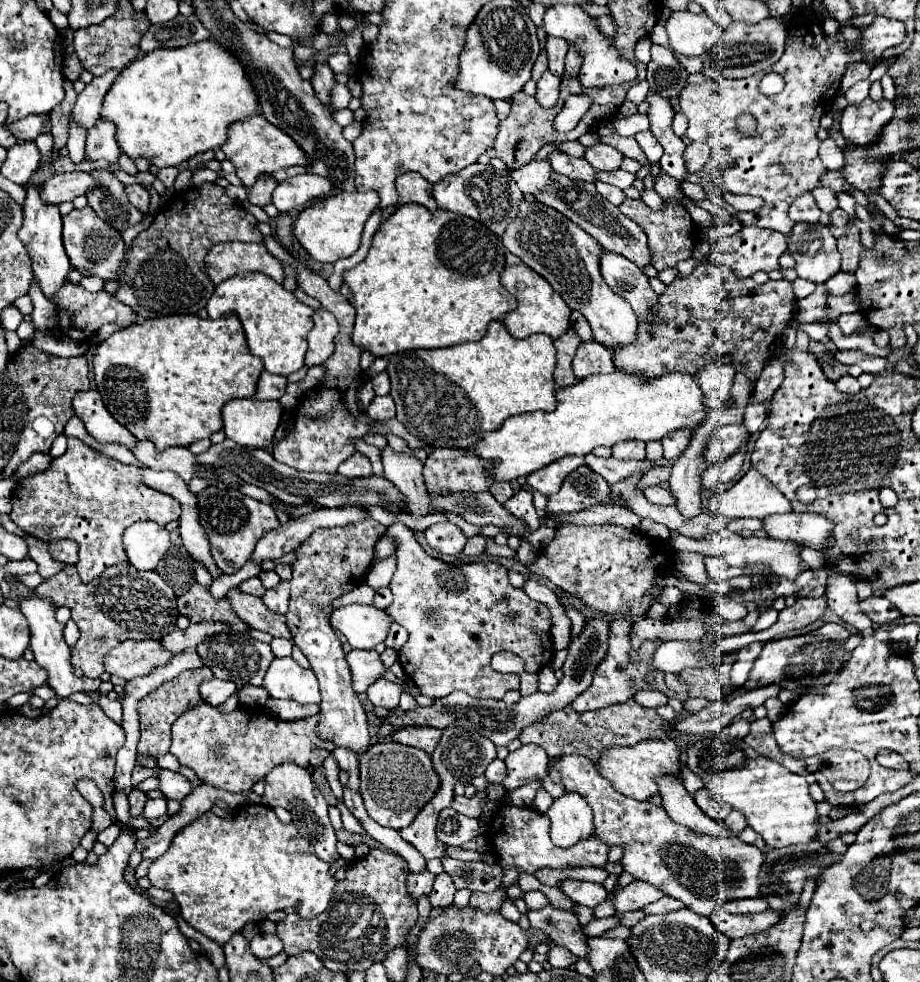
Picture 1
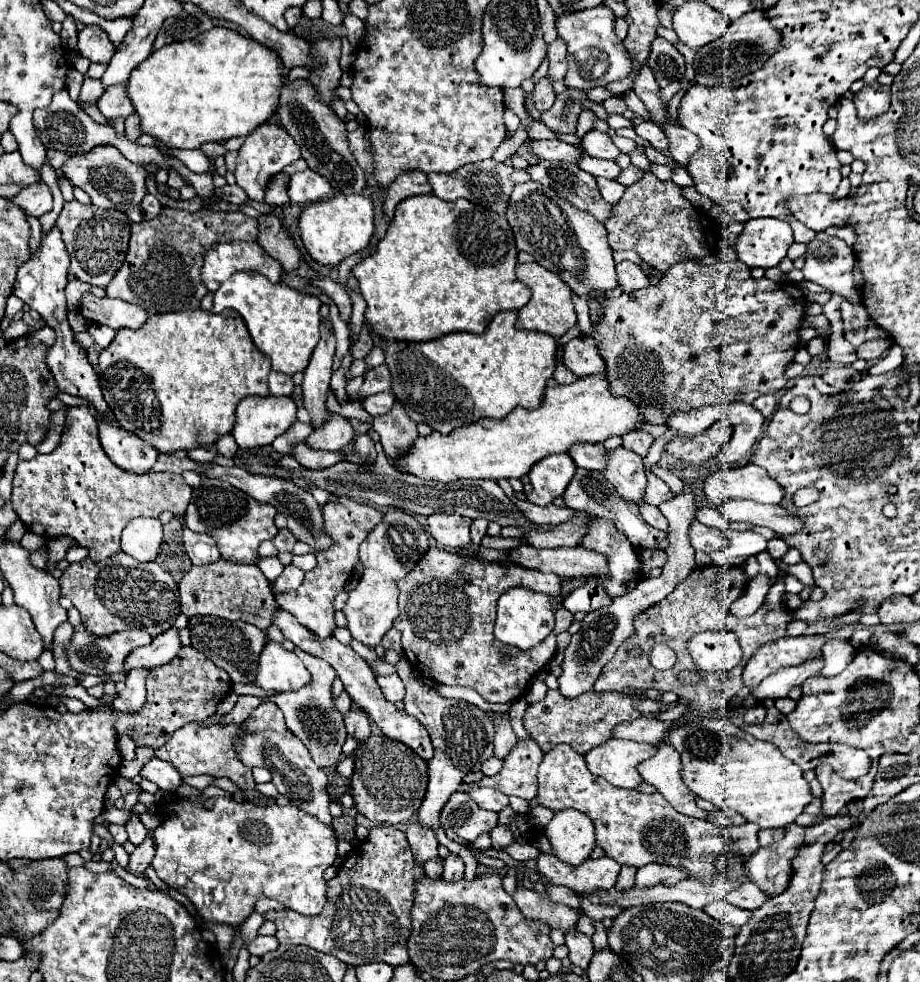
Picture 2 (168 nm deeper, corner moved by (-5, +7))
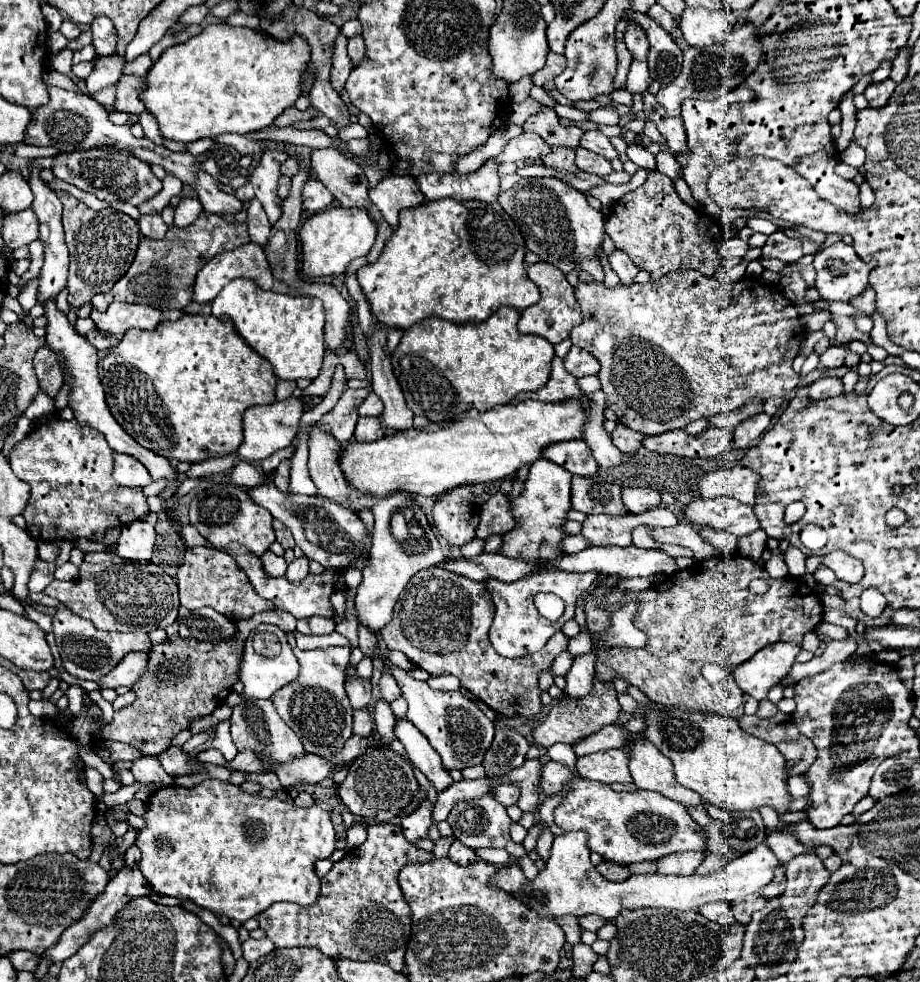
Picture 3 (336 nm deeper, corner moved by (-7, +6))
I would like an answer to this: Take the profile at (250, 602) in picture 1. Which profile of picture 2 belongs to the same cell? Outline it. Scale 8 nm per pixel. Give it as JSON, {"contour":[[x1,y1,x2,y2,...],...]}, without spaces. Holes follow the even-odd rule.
{"contour":[[278,610,278,612,276,612,274,624,280,626,280,630,284,632,284,638,292,640,300,650,304,650,304,652,308,652,308,654,312,654,312,656,318,656,318,658,326,660,330,666,334,666,334,670,336,670,338,676,342,678,344,688,346,688,346,692,350,694,350,698,354,700,354,704,356,704,358,708,362,708,362,710,376,722,376,726,378,726,388,738,406,744,408,748,412,748,412,750,414,750,422,760,426,760,426,762,434,756,434,748,432,748,432,742,430,742,430,736,428,736,426,728,424,728,414,716,408,716,404,710,398,710,392,702,384,700,384,696,382,696,382,692,380,692,380,688,378,688,378,684,376,684,374,672,370,670,370,666,368,666,350,646,340,644,334,636,324,638,324,640,318,638,318,636,314,636,314,634,312,634,308,628,304,628,292,614,288,614,288,612,284,612,284,610]]}

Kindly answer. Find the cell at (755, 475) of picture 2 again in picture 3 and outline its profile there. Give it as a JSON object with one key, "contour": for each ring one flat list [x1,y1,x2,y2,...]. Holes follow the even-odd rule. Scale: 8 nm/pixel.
{"contour":[[732,465,708,473,700,481,700,493,704,499,714,499,720,495,734,497,746,505,754,505,760,477,748,467]]}

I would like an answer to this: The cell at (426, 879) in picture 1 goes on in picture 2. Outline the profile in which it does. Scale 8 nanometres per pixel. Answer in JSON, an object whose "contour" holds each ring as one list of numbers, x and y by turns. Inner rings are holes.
{"contour":[[412,822,412,824,408,824,406,836,408,836,410,850,414,854,414,860,418,864,424,864,426,860,438,856,438,840,436,840,432,828,422,826,420,822]]}

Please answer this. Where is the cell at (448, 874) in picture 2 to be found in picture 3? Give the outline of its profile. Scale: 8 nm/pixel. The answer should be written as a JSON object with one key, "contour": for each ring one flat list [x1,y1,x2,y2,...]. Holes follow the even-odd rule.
{"contour":[[454,841,454,843,452,843,448,857,450,857,450,861,454,861,454,863,458,863,458,865,462,865,462,867,472,865,472,863,476,861,476,853,474,853,474,849,462,845,460,841]]}

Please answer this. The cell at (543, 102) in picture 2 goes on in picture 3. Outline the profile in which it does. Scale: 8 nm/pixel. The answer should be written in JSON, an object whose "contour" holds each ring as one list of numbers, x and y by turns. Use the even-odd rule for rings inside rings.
{"contour":[[542,105,538,113,534,113,526,119,524,131,538,133,552,147,566,147,566,149,576,149,584,135,584,131,572,131,568,127,562,127,558,123,556,111,548,105]]}

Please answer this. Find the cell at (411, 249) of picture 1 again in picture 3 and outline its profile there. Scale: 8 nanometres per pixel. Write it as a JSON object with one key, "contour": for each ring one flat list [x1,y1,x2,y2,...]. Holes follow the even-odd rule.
{"contour":[[438,199,414,209,402,209,400,225,386,241,376,263,356,271,358,283,370,301,372,315,386,329,410,329,428,317,452,323,482,323,504,305,524,311,540,299,538,287,528,279,524,265,524,237,510,215,496,203]]}

